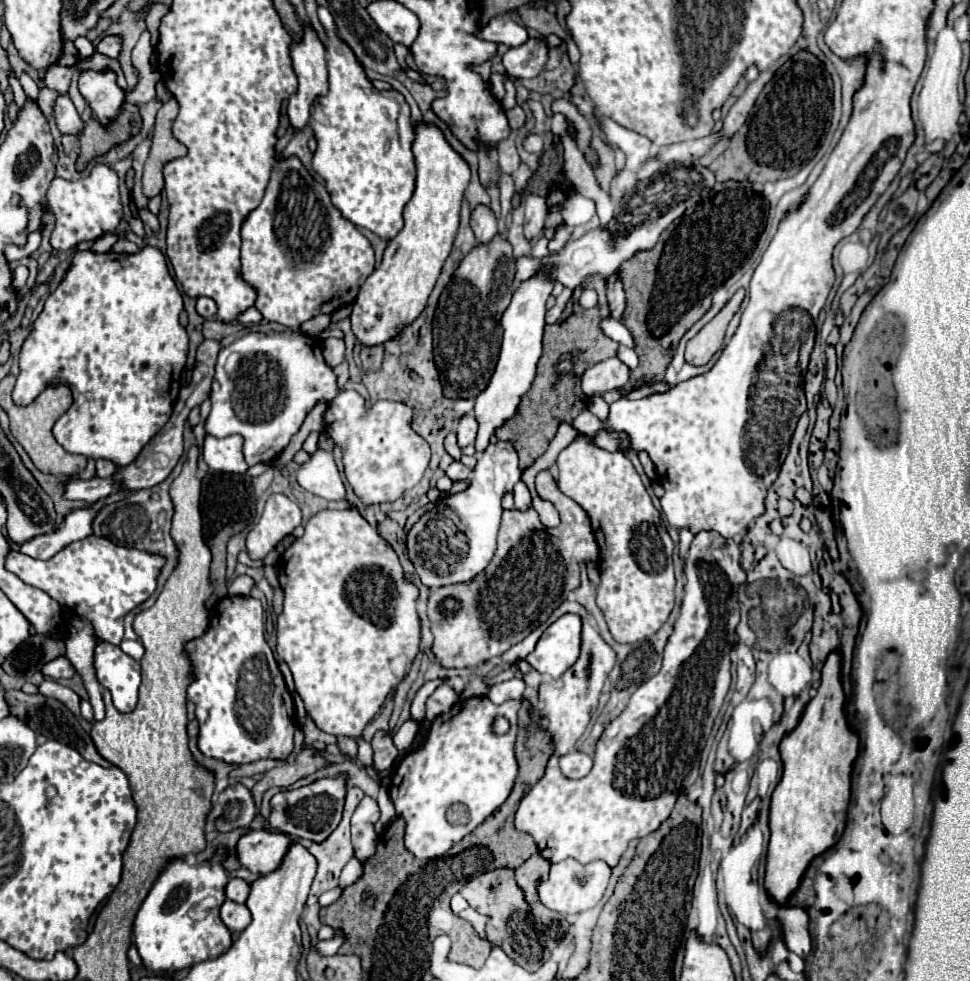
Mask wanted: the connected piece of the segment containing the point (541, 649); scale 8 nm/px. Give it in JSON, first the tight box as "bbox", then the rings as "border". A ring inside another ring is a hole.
{"bbox":[526,613,582,677],"border":[[[566,613],[542,633],[536,649],[526,655],[526,661],[540,673],[562,677],[562,673],[570,669],[578,659],[580,643],[582,619],[580,615]]]}

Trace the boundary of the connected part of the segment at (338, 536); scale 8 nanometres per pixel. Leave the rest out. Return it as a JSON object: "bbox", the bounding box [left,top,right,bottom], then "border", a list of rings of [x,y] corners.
{"bbox":[276,509,420,767],"border":[[[348,509],[348,511],[324,511],[318,513],[310,519],[310,525],[304,527],[304,535],[300,539],[296,539],[290,549],[286,549],[280,559],[280,567],[278,567],[278,579],[280,579],[280,587],[284,591],[284,611],[278,615],[276,621],[276,631],[278,631],[278,647],[276,653],[286,661],[286,665],[292,671],[294,677],[294,685],[296,685],[296,693],[302,697],[304,707],[306,707],[306,715],[316,723],[318,729],[332,733],[336,737],[352,737],[358,743],[358,757],[360,763],[364,767],[372,767],[372,747],[368,741],[362,739],[364,727],[374,719],[374,715],[380,711],[380,707],[386,701],[386,695],[406,677],[406,673],[412,667],[412,661],[418,653],[418,643],[420,643],[420,619],[416,613],[416,599],[418,599],[418,589],[412,583],[404,581],[404,571],[398,563],[396,553],[392,551],[392,547],[378,535],[378,529],[372,527],[356,509]]]}

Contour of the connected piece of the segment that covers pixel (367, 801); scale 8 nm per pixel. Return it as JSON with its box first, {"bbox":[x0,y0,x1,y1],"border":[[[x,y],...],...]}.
{"bbox":[352,797,380,861],"border":[[[364,797],[360,801],[360,805],[356,807],[354,815],[352,815],[352,845],[354,845],[354,855],[358,861],[368,861],[376,847],[374,841],[378,839],[378,835],[374,835],[374,825],[380,819],[380,809],[376,799],[372,797]]]}

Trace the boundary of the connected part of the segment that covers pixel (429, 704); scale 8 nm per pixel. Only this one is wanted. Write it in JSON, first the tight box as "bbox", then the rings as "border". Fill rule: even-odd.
{"bbox":[426,683,458,721],"border":[[[442,683],[430,697],[428,697],[428,701],[426,701],[426,719],[428,721],[432,721],[436,715],[440,715],[440,713],[446,713],[446,711],[450,711],[452,709],[452,705],[454,703],[458,703],[458,693],[452,689],[452,687],[448,687],[446,683]]]}

